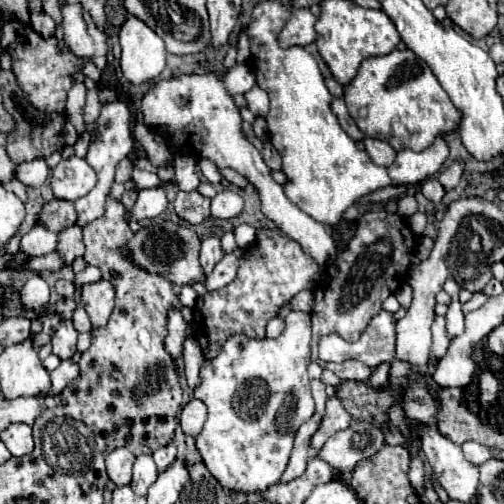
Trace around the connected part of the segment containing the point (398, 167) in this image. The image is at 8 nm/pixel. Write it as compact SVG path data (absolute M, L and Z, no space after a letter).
M440 135L424 151L412 151L412 149L398 151L398 157L388 167L388 173L394 185L414 185L428 177L434 177L442 169L448 153L450 153L448 143Z

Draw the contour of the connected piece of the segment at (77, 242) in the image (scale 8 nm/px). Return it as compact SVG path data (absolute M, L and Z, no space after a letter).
M78 225L66 227L58 233L58 245L56 253L62 257L64 265L72 265L76 257L84 255L84 241L82 241L82 229Z

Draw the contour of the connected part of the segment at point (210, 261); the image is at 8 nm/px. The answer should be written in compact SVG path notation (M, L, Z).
M214 235L214 237L208 237L202 241L202 249L200 249L200 265L204 269L204 275L210 275L214 265L222 259L222 249L220 249L220 239Z

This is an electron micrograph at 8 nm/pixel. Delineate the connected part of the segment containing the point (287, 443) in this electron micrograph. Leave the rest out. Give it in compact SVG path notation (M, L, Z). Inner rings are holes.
M290 311L290 313L286 315L284 323L286 323L286 327L284 327L284 331L280 333L280 337L276 337L276 339L250 339L250 337L246 337L246 335L232 335L232 337L224 343L220 355L218 355L216 359L212 359L212 361L206 361L206 363L202 365L202 371L200 371L202 383L200 383L200 387L194 391L194 397L196 397L196 399L202 399L202 401L206 403L206 407L208 407L208 419L206 419L206 423L204 423L202 433L196 437L196 445L198 445L198 451L200 451L200 455L202 455L204 463L206 463L206 467L210 469L210 473L222 483L222 487L232 489L232 491L260 493L260 491L264 491L266 487L278 483L280 477L282 477L282 473L284 473L284 469L286 469L286 463L288 463L288 459L290 459L290 451L292 451L292 443L294 443L294 435L296 435L298 427L314 415L314 399L312 399L312 395L310 395L310 379L308 379L308 373L306 373L306 369L308 369L308 365L310 365L310 343L312 343L310 313Z

